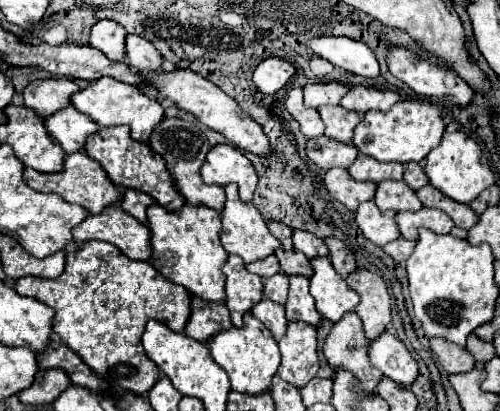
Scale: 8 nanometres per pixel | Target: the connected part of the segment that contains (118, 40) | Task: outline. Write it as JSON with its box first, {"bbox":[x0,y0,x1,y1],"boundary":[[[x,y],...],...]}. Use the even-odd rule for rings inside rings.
{"bbox":[90,20,126,62],"boundary":[[[98,20],[90,30],[90,46],[104,52],[110,60],[122,62],[124,60],[124,36],[126,30],[112,22],[112,20]]]}

